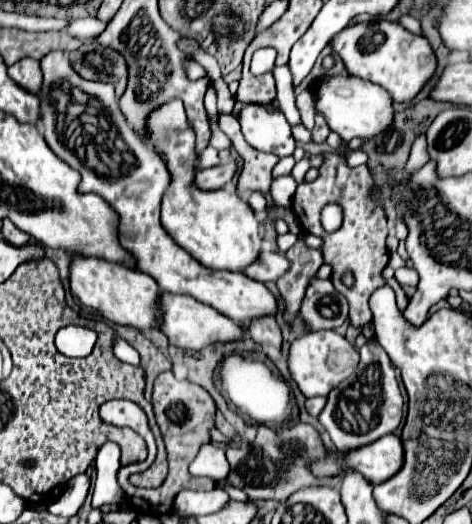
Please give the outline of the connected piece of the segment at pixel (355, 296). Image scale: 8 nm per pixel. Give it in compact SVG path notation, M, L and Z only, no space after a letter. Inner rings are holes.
M331 152L331 154L325 154L325 162L319 168L319 176L309 184L297 186L297 192L295 192L293 204L291 204L293 212L301 220L303 230L311 232L323 240L323 246L321 246L323 262L333 268L331 282L333 282L335 290L341 292L349 302L349 322L353 328L361 328L365 322L371 322L373 314L369 310L369 296L373 294L373 290L377 290L385 284L381 272L389 260L389 252L385 246L389 228L387 228L383 210L369 196L371 186L373 186L373 180L371 180L367 166L347 168L345 160L341 156L337 156L335 152ZM327 202L339 202L341 208L345 210L343 226L333 234L327 234L319 222L319 212ZM345 270L351 270L355 274L355 286L351 286L351 288L341 284L341 274Z

